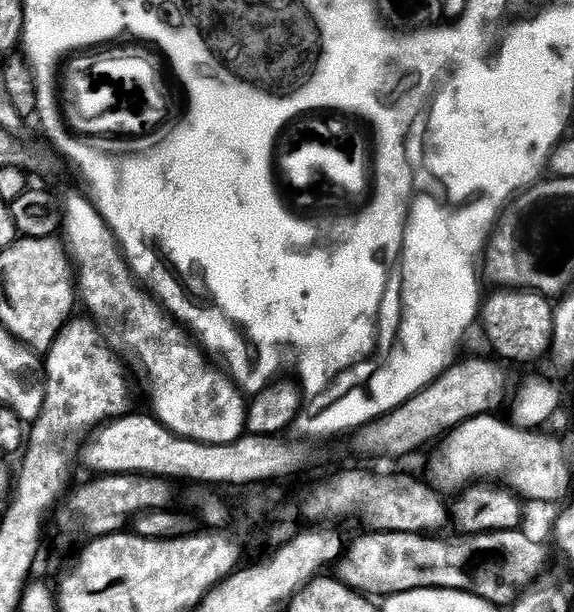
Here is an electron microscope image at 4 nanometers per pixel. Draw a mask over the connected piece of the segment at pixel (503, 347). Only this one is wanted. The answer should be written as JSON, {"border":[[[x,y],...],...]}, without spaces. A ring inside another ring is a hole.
{"border":[[[496,290],[493,296],[483,301],[482,324],[484,332],[492,343],[492,348],[504,360],[513,360],[516,364],[532,364],[549,355],[552,347],[552,331],[554,330],[554,304],[547,296],[527,290]]]}

